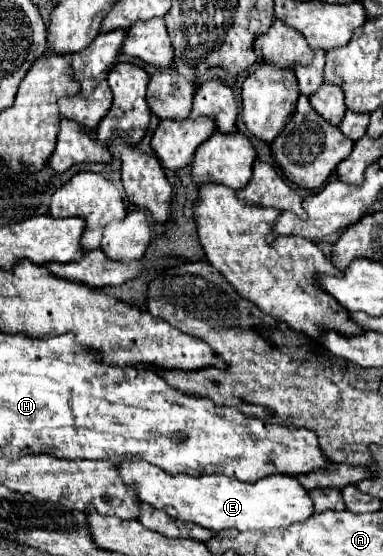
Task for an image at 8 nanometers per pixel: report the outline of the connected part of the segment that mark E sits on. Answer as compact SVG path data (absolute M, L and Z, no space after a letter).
M144 460L124 462L118 466L120 478L132 488L138 500L168 512L174 518L200 524L208 530L238 528L238 530L270 530L288 528L290 524L304 522L312 516L312 500L296 478L284 474L270 474L256 482L240 482L222 474L216 476L190 476L168 474Z

